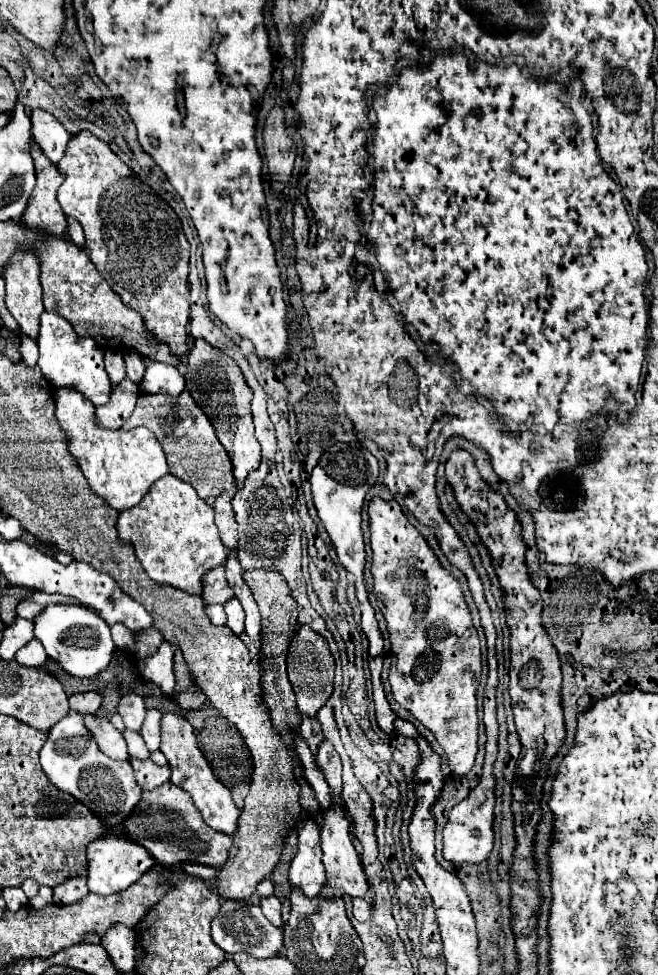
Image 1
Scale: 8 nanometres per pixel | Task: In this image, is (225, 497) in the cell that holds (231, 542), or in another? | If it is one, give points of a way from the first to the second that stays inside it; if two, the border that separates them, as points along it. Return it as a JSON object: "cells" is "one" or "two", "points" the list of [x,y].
{"cells":"one","points":[[223,504]]}

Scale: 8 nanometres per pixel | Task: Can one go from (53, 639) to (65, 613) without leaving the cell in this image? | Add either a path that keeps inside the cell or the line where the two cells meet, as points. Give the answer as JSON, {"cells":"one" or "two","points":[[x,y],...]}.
{"cells":"one","points":[[56,626]]}

